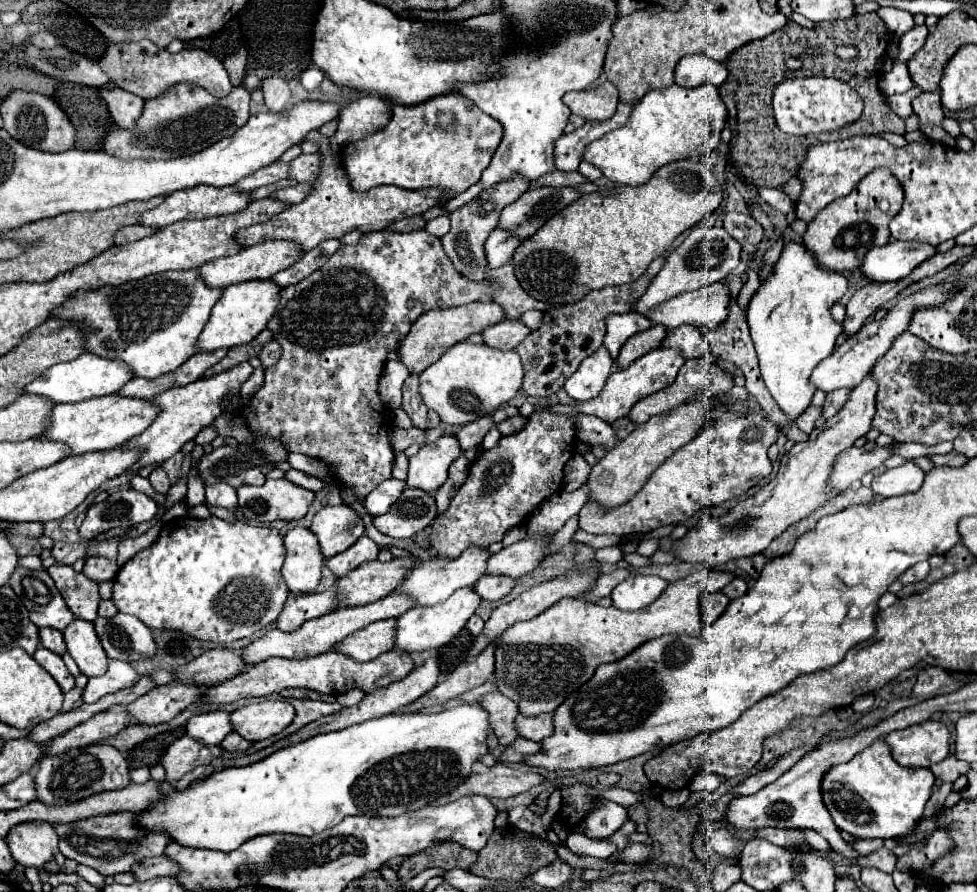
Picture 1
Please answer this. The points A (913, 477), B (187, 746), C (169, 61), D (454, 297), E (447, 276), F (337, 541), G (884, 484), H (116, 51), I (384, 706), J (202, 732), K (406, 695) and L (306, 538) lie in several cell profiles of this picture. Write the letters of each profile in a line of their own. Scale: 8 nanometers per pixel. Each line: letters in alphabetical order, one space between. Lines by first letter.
A G
B
C H
D E
F
I K
J
L

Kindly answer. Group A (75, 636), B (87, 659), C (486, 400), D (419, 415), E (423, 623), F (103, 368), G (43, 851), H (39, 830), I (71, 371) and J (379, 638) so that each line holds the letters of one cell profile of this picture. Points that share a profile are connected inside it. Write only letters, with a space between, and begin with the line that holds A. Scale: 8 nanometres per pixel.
A B
C
D
E
F I
G H
J

